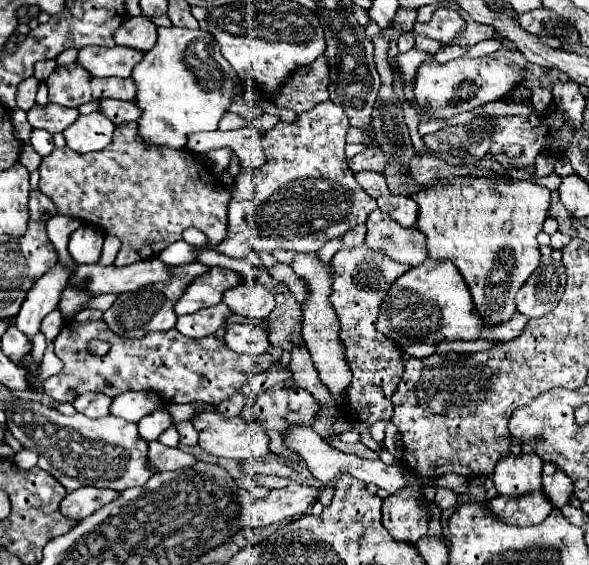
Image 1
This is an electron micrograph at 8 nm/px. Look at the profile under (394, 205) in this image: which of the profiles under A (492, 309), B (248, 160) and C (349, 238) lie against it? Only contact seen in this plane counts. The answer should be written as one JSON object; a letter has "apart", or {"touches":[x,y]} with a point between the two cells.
{"A":{"touches":[418,209]},"B":"apart","C":"apart"}

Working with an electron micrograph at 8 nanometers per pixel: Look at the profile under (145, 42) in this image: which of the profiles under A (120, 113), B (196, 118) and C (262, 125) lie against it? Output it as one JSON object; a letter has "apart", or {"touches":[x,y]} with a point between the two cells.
{"A":"apart","B":{"touches":[156,41]},"C":"apart"}

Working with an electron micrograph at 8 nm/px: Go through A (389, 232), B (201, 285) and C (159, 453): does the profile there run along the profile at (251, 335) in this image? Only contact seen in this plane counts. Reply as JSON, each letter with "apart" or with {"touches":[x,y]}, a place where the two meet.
{"A":"apart","B":"apart","C":"apart"}

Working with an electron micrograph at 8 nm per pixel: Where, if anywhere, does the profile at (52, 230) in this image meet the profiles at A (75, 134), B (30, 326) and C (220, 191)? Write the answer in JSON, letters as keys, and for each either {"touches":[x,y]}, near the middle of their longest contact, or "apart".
{"A":"apart","B":{"touches":[65,266]},"C":{"touches":[73,217]}}

